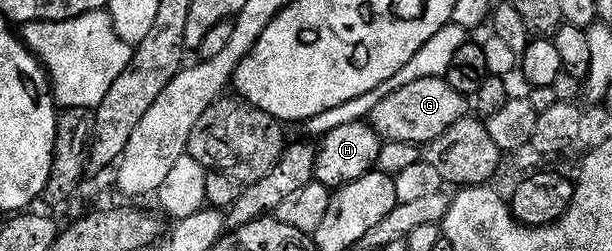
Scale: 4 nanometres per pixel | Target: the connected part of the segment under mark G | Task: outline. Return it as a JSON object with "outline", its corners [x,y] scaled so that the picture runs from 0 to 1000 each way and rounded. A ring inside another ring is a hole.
{"outline":[[[727,307],[673,319],[673,335],[627,382],[627,398],[614,414],[614,430],[605,438],[601,494],[619,550],[632,566],[660,562],[690,590],[716,542],[724,542],[747,482],[763,466],[761,406],[765,422],[763,378],[745,367]]]}

